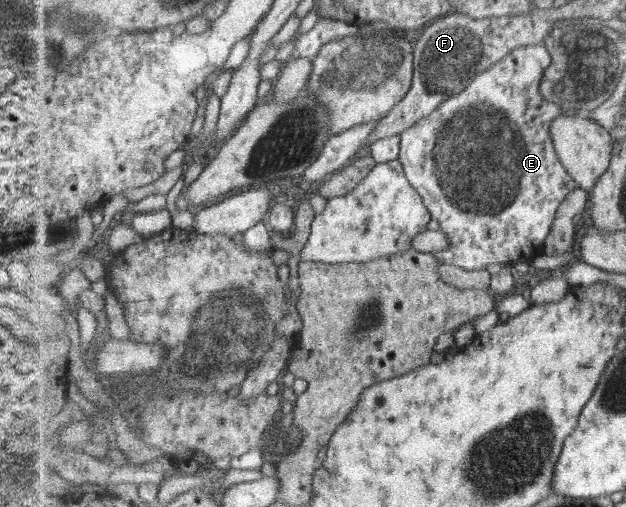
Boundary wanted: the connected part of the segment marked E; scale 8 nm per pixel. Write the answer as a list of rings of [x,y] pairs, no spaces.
[[[543,44],[520,46],[500,60],[500,63],[496,63],[496,67],[485,71],[484,75],[479,75],[470,85],[463,87],[452,99],[445,100],[445,103],[434,114],[424,117],[415,126],[401,134],[399,160],[403,163],[403,171],[407,173],[408,182],[423,196],[432,218],[437,219],[440,229],[448,237],[449,247],[435,254],[440,265],[458,265],[458,267],[464,267],[466,271],[478,271],[484,270],[486,265],[492,265],[492,263],[514,262],[521,268],[532,259],[544,254],[546,237],[552,233],[560,205],[566,201],[568,194],[572,194],[579,187],[559,159],[552,138],[553,122],[560,115],[558,105],[546,101],[540,93],[540,79],[544,71],[551,66],[551,61],[551,52],[546,50]]]

